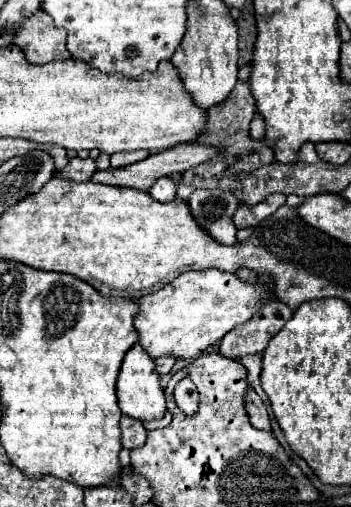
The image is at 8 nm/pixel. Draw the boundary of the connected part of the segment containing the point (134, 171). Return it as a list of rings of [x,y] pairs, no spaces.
[[[182,144],[182,146],[174,146],[170,150],[164,150],[160,154],[152,154],[146,160],[134,162],[130,166],[122,166],[122,168],[108,168],[108,170],[96,170],[92,174],[92,182],[100,182],[100,184],[110,184],[110,186],[126,186],[126,188],[138,188],[138,190],[150,190],[152,182],[158,180],[160,176],[172,176],[175,172],[182,173],[192,166],[198,166],[210,158],[214,158],[218,154],[216,148],[212,146],[202,146],[202,144]]]

